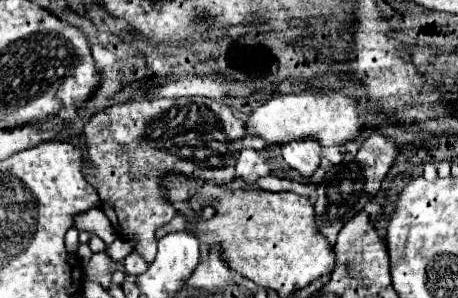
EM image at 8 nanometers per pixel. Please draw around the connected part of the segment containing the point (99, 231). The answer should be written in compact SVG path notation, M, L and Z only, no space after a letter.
M92 207L92 211L84 211L74 219L76 229L86 229L90 233L96 233L106 245L110 245L118 235L112 231L112 225L108 223L108 217L102 213L102 209Z

